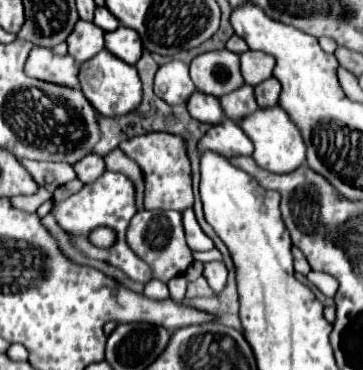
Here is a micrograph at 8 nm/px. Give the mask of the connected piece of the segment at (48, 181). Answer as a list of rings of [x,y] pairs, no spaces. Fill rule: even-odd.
[[[21,161],[21,165],[29,171],[33,181],[47,191],[55,191],[57,187],[65,185],[67,181],[75,179],[75,171],[71,165],[65,163],[47,163],[47,161]]]

